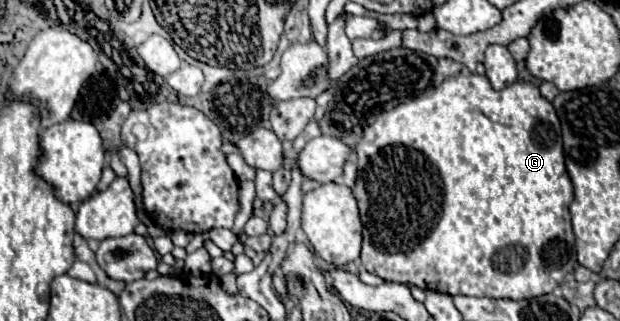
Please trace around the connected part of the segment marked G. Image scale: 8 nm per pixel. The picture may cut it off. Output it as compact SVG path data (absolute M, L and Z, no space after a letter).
M457 74L457 76L451 76L447 78L445 82L441 82L431 94L425 94L425 96L419 96L415 100L409 100L405 104L399 104L395 106L393 110L389 112L381 112L379 114L379 120L375 120L375 124L367 126L365 132L363 132L363 138L357 142L357 184L353 188L353 194L359 202L359 210L361 210L361 220L363 220L363 250L361 250L361 262L363 266L371 272L371 274L377 274L381 276L383 280L387 282L411 282L423 290L437 290L437 292L445 292L445 294L465 294L465 296L487 296L487 298L507 298L507 300L527 300L527 298L535 298L535 296L543 296L543 294L549 294L553 292L561 282L563 278L575 270L577 266L577 250L575 250L575 236L573 236L573 230L571 230L571 214L569 214L569 204L573 202L573 184L571 184L571 178L567 174L567 168L565 168L565 156L563 156L563 140L561 140L561 122L557 118L557 112L553 108L551 102L547 102L541 94L539 94L539 88L533 86L531 82L513 82L511 86L503 88L503 90L493 90L491 88L491 82L487 80L487 76L479 76L479 74Z

